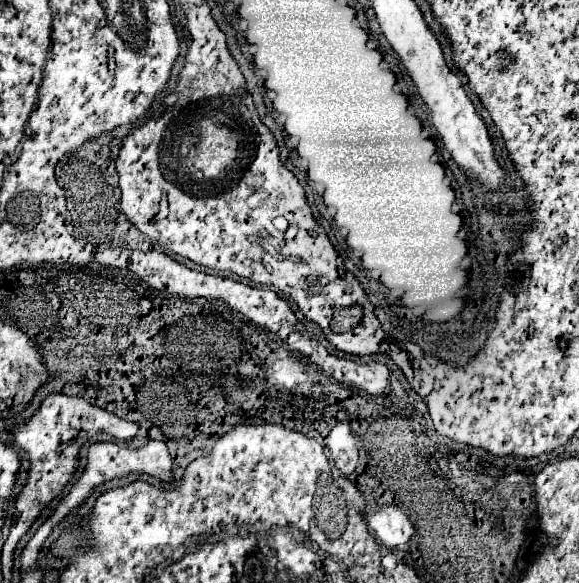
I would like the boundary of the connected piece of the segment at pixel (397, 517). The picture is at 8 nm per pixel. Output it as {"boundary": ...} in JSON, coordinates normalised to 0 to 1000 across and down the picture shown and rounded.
{"boundary":[[[651,866],[651,877],[630,877],[630,890],[648,921],[668,938],[689,938],[703,931],[717,907],[689,866]]]}

